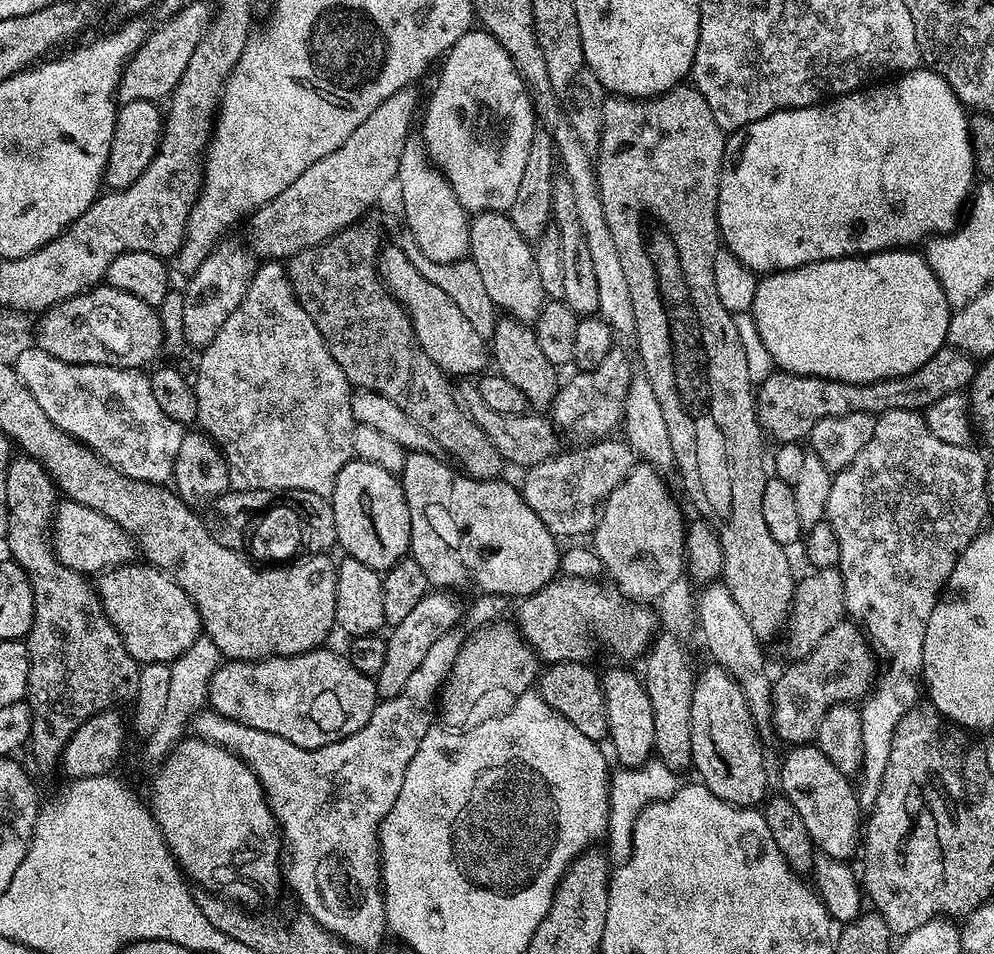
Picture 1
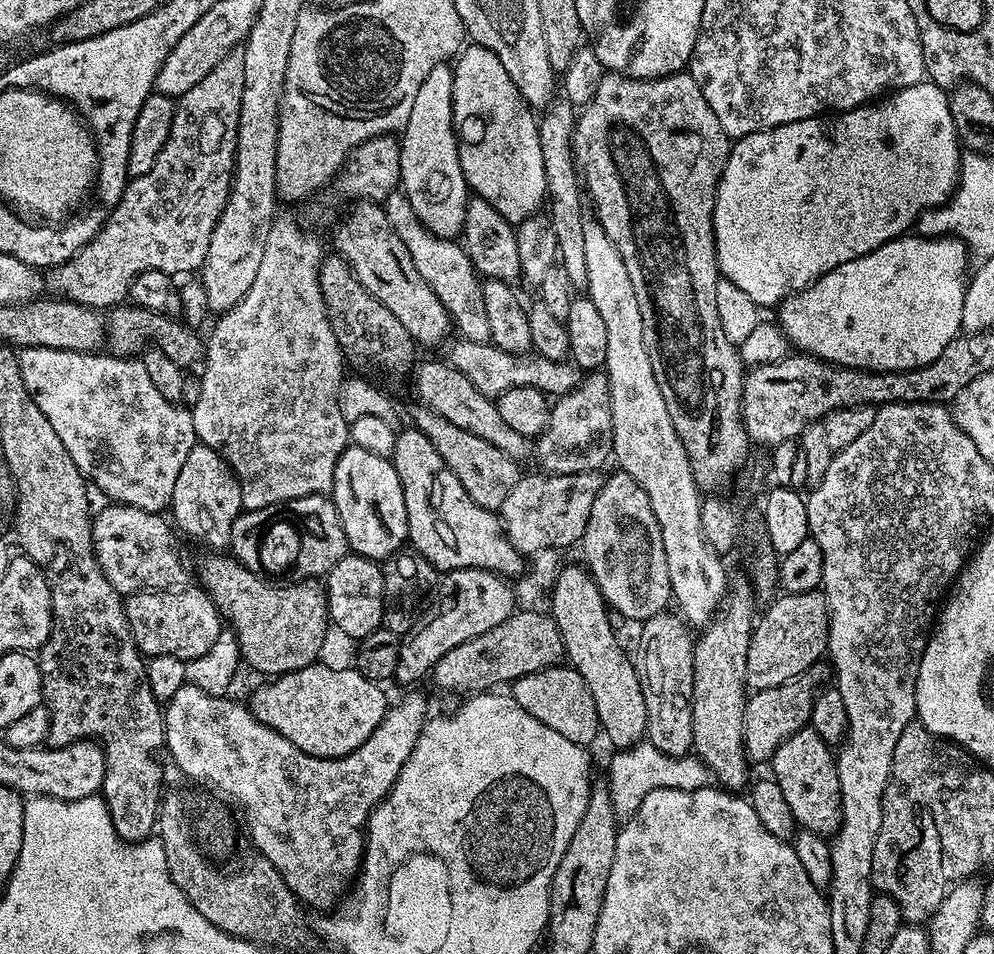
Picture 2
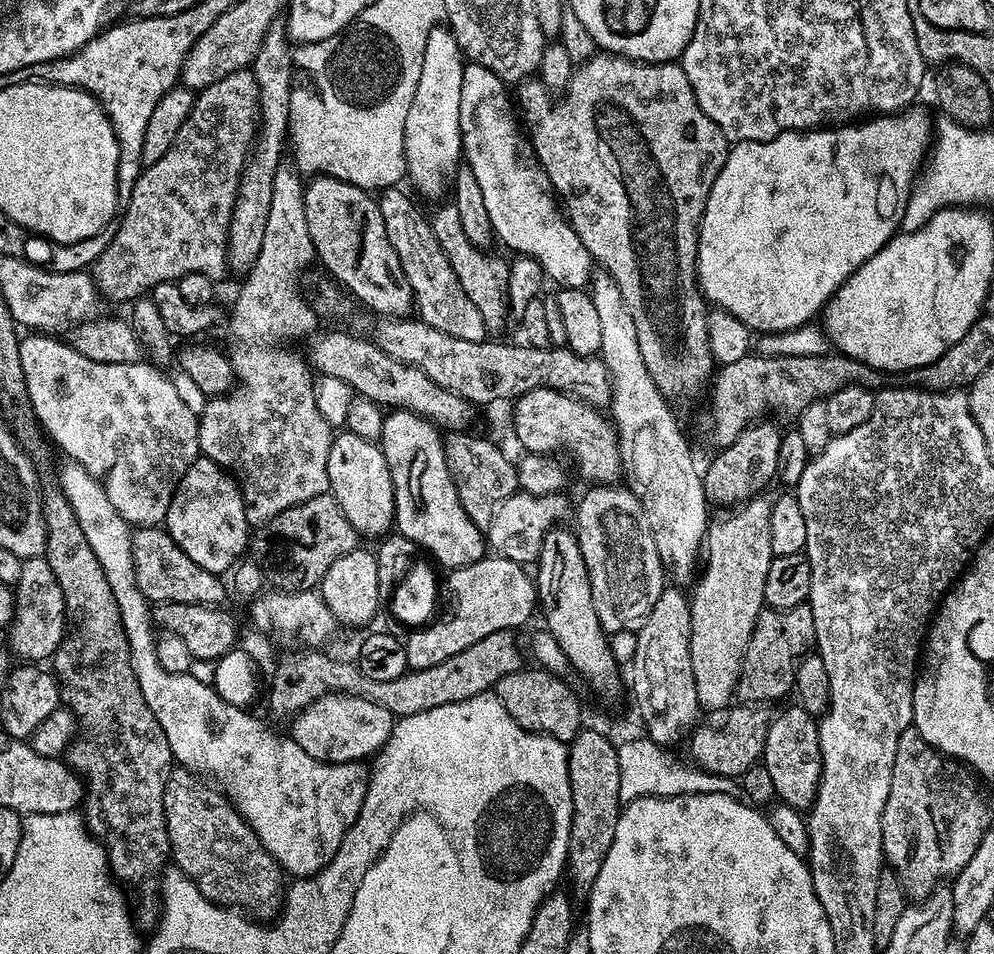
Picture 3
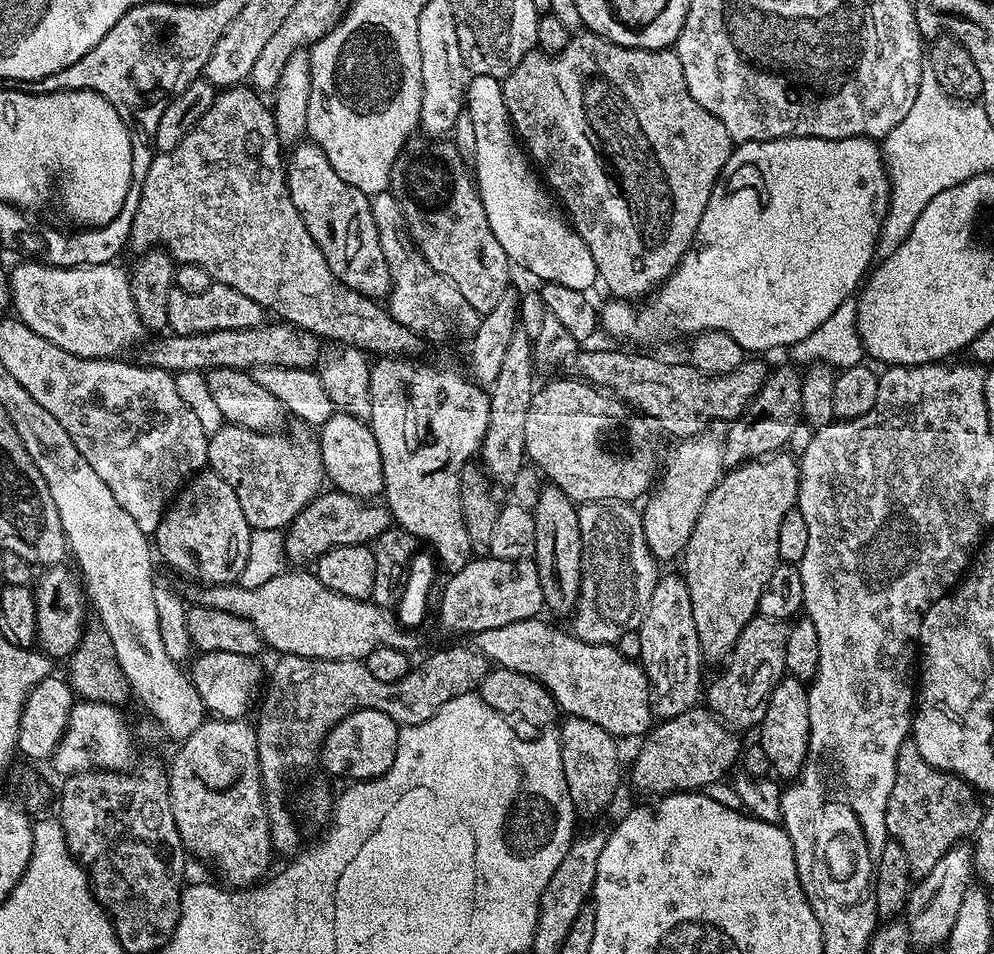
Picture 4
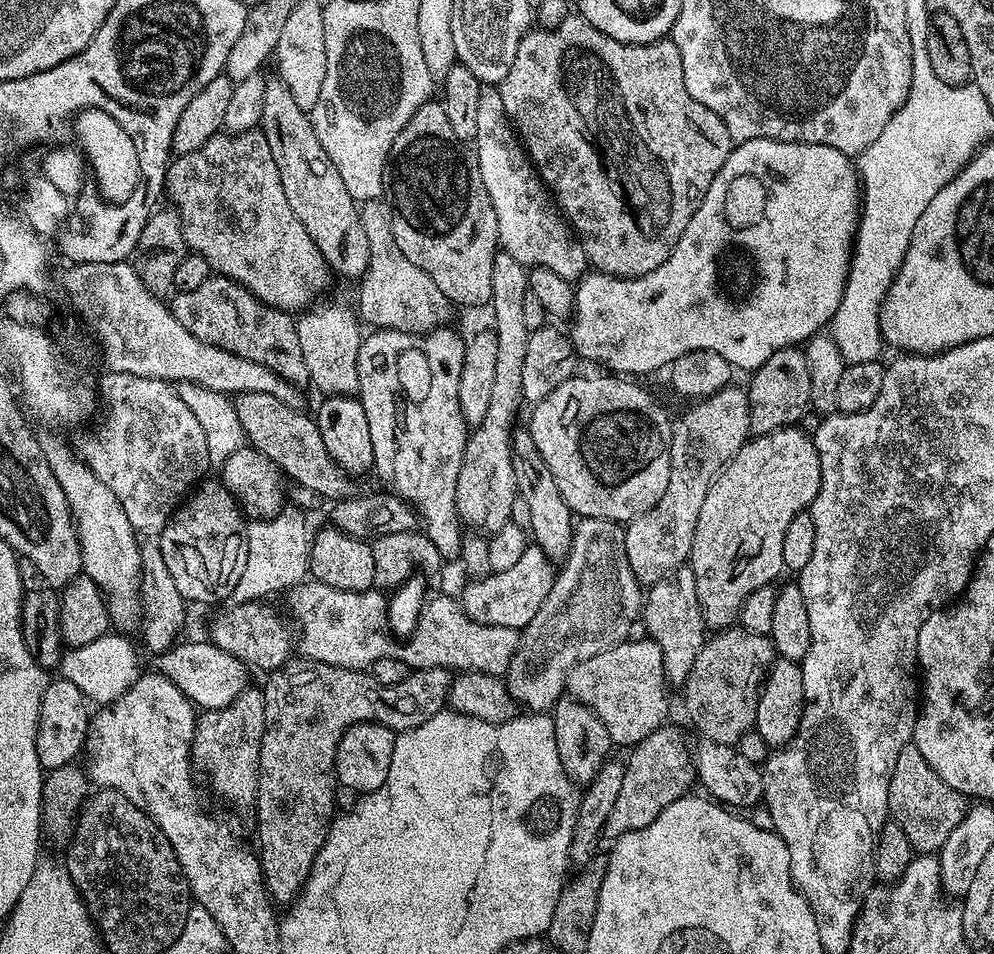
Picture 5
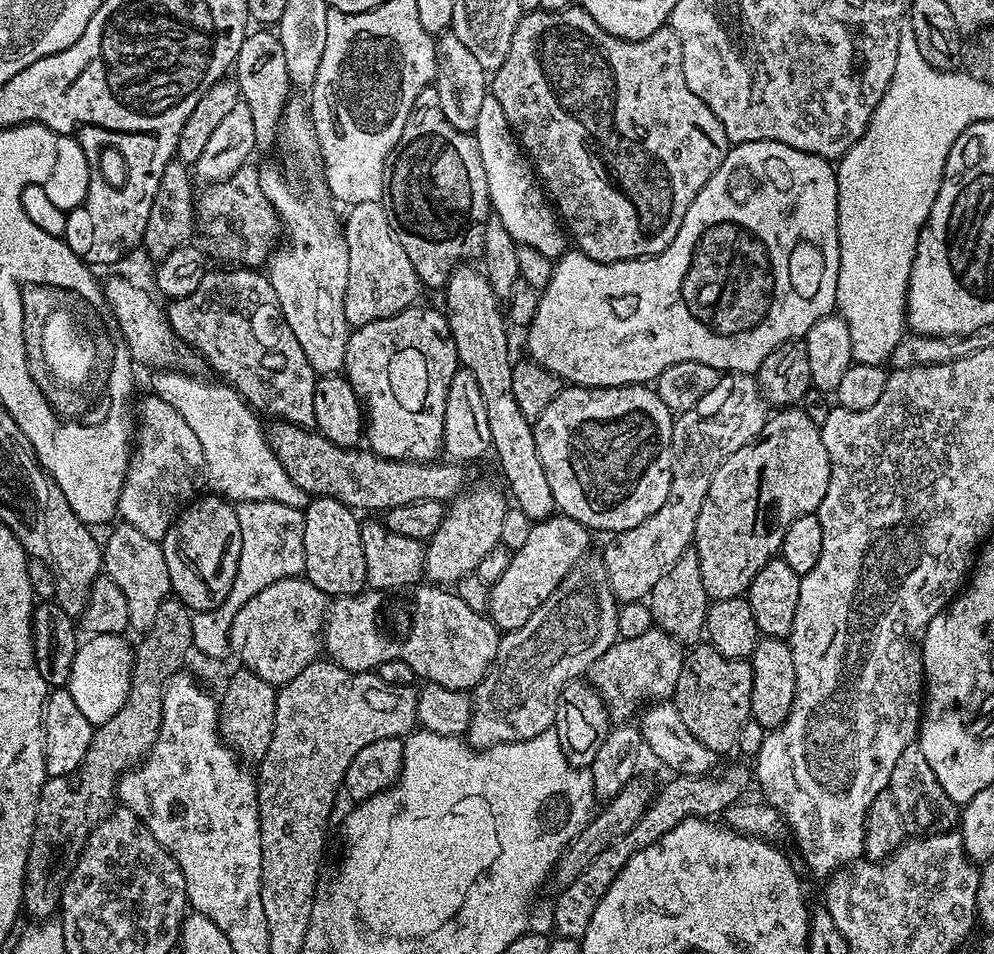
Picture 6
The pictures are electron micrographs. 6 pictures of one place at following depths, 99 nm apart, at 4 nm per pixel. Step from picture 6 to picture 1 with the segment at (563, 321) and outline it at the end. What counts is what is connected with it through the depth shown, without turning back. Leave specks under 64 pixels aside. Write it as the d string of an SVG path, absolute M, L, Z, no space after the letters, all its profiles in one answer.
M921 66L913 72L897 75L891 83L865 86L855 92L845 92L819 106L787 108L758 122L750 122L746 127L731 133L724 146L724 168L720 171L716 211L723 247L734 253L753 274L767 274L800 268L804 264L816 264L819 260L842 260L846 256L866 256L869 252L908 250L916 243L919 245L933 236L943 236L945 232L954 231L961 223L966 201L974 191L974 181L978 176L976 162L972 158L968 117L969 113L951 86L931 67Z

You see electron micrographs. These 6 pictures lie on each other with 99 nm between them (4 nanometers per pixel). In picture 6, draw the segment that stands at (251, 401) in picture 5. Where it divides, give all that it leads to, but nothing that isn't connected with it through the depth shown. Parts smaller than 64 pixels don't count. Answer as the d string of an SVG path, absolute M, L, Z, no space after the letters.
M285 420L269 423L266 435L268 445L274 450L278 462L282 462L282 470L290 474L294 486L307 492L309 497L334 498L348 508L361 513L368 512L364 514L376 514L376 511L379 513L394 506L406 506L406 502L451 502L466 488L465 465L460 462L440 464L441 462L419 460L387 460L360 446L343 448L312 428L299 428Z

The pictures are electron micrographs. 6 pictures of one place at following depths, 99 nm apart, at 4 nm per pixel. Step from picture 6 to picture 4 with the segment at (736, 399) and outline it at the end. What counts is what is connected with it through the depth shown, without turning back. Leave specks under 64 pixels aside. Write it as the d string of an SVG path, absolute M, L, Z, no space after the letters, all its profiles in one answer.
M712 435L691 436L675 445L677 448L673 450L668 466L665 470L663 467L664 478L661 482L659 479L657 488L647 497L648 505L642 508L642 530L646 534L646 546L650 546L657 561L672 560L675 556L677 559L683 553L710 490L714 490L726 471L721 437Z

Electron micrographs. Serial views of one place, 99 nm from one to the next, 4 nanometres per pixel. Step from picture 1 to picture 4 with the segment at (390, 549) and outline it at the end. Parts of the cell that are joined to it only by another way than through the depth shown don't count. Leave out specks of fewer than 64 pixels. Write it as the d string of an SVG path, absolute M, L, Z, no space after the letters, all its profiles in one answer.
M336 410L326 423L319 425L318 432L320 457L327 483L335 491L345 492L359 500L371 501L379 497L384 490L382 454L378 454L378 441L374 439L371 423Z

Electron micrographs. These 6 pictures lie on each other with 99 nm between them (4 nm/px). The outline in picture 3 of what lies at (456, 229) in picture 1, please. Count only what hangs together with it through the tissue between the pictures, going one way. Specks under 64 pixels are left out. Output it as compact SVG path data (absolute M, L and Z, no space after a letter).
M437 26L430 30L430 38L426 38L426 50L422 54L422 75L418 78L418 90L414 90L414 99L410 102L410 110L406 113L406 130L404 131L404 157L406 158L406 166L408 171L406 173L407 179L412 179L412 184L418 191L426 196L440 196L445 191L446 193L451 189L452 180L456 176L456 169L462 163L462 149L464 143L462 142L462 134L460 133L460 111L462 110L462 74L464 73L464 65L466 57L460 51L458 42L454 38L452 29L447 26Z

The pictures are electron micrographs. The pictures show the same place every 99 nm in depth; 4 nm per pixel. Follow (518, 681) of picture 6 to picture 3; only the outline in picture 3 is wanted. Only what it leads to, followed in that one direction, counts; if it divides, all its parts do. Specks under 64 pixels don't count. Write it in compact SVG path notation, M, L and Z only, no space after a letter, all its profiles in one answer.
M597 484L587 490L589 492L581 498L580 505L577 508L575 505L574 508L574 531L578 538L578 546L582 550L582 558L586 562L590 594L594 594L594 610L598 613L600 625L609 634L616 631L639 630L650 610L654 610L654 602L658 602L666 587L664 563L660 561L658 546L654 546L650 522L642 510L642 502L638 502L638 498L628 487Z

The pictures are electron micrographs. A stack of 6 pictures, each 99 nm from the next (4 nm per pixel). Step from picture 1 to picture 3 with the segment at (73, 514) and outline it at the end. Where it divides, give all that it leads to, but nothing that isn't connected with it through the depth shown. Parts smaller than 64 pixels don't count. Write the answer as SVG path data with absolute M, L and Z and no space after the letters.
M140 526L133 531L132 534L132 553L134 554L134 574L136 575L136 581L138 586L142 590L142 594L145 598L150 601L153 605L157 604L206 604L209 606L220 606L225 602L224 600L224 586L226 590L226 584L224 584L219 575L210 570L202 570L202 566L198 566L198 562L190 562L190 558L186 558L186 554L178 546L178 542L174 542L174 538L170 538L170 534L164 531L163 527L160 526Z

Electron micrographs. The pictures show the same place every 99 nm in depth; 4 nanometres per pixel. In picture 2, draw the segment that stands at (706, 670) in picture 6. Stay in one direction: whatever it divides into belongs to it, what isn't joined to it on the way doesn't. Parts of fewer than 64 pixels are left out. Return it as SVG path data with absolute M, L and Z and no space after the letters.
M823 591L780 594L772 602L768 613L755 621L746 654L748 688L758 692L801 676L813 664L821 663L828 651L828 603Z

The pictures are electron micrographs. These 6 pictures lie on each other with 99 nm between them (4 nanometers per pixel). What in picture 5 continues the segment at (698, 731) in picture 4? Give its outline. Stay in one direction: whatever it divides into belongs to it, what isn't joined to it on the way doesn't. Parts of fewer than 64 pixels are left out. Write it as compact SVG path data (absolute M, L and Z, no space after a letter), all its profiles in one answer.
M662 726L654 730L642 742L631 749L628 760L623 761L624 775L622 787L619 788L618 798L614 808L606 818L603 835L615 838L630 830L642 830L642 826L650 826L670 802L678 802L678 798L689 795L691 784L696 780L694 756L691 751L684 749L684 736L676 728Z

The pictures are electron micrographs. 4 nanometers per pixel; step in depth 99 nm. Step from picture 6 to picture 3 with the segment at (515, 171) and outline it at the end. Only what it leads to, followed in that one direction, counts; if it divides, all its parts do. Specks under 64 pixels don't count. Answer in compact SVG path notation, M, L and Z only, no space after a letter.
M465 63L460 111L463 159L470 170L474 170L474 178L478 178L495 239L513 248L513 253L536 260L545 277L553 280L556 286L587 289L594 275L592 255L586 246L582 246L582 238L578 238L568 223L567 215L552 191L550 178L522 131L508 88L509 85L498 78L494 70L486 70L481 64Z

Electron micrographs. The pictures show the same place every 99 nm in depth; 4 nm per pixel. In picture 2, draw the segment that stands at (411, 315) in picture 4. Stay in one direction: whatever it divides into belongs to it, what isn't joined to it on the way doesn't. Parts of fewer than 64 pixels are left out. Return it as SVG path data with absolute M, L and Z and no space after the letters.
M403 191L391 192L382 202L386 218L390 218L390 226L402 238L406 250L410 250L410 258L414 258L414 266L422 278L426 278L426 286L438 294L442 306L446 306L451 327L456 328L463 339L470 342L489 343L490 321L486 319L486 298L482 298L481 277L464 253L463 243L455 239L443 240L441 236L435 236L426 225L414 214L414 206L404 197Z

